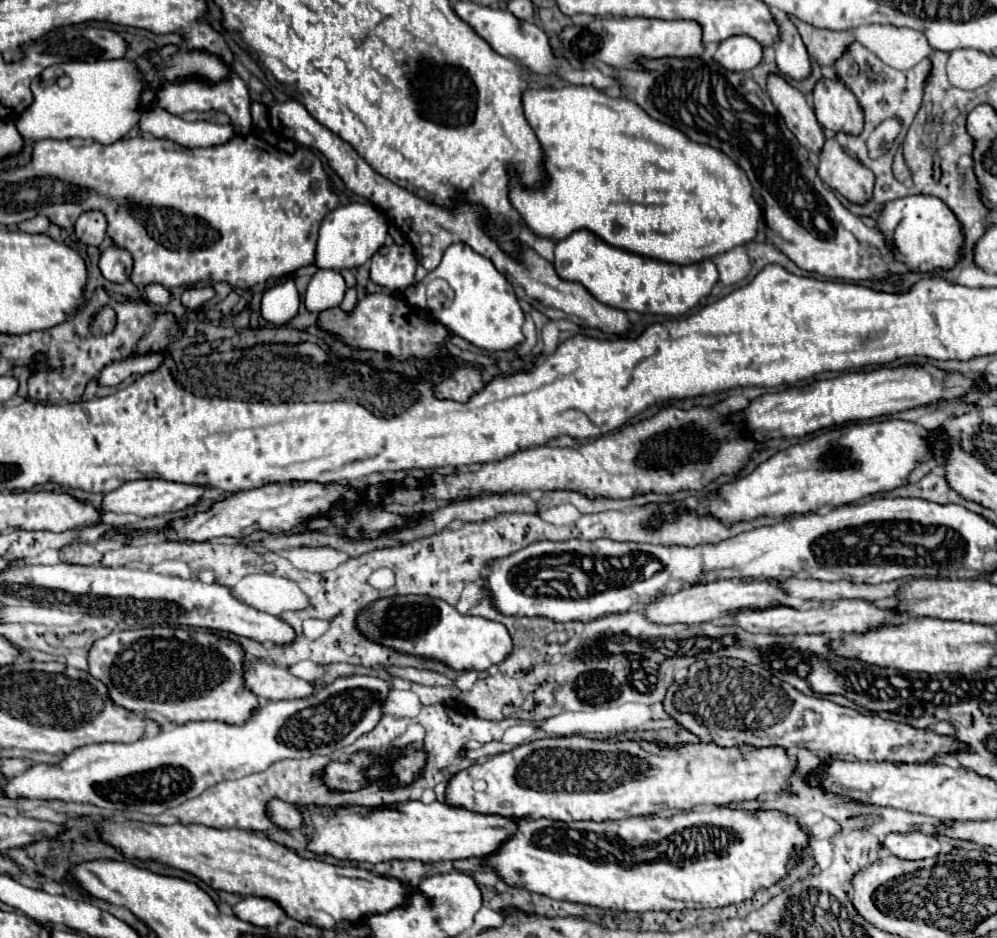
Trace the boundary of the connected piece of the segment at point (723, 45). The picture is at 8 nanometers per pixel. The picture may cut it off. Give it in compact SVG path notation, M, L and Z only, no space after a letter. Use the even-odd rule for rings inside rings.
M732 36L720 42L714 58L728 70L746 72L762 62L764 46L750 36Z

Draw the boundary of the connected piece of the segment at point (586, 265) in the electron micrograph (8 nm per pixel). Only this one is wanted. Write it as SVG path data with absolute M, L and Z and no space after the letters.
M576 230L566 240L556 244L554 268L562 280L580 282L598 302L640 314L682 316L706 298L718 282L718 272L712 262L698 262L694 266L660 262L614 248L590 230Z

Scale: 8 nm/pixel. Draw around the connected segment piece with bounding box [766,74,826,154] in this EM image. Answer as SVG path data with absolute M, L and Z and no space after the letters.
M780 74L766 76L766 92L772 98L772 104L778 108L778 112L784 116L788 128L800 140L800 144L818 154L820 144L824 144L826 136L806 96L794 86L790 86Z

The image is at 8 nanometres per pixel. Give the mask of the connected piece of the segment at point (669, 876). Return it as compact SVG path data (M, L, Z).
M698 808L670 818L628 816L604 822L558 822L558 820L518 820L518 832L500 846L496 856L482 862L498 870L510 886L524 886L530 892L554 900L582 902L608 910L648 912L648 910L684 910L684 908L722 908L752 898L758 890L770 888L782 880L798 850L804 850L810 834L796 820L778 810L732 810Z

